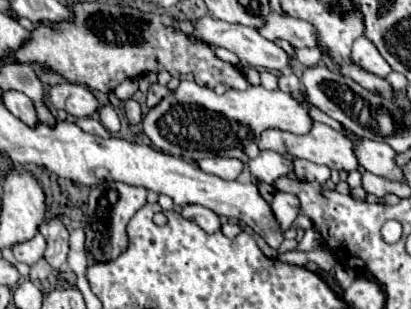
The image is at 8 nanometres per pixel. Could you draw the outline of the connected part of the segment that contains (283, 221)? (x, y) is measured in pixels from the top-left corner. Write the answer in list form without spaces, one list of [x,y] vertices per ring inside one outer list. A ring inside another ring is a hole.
[[[276,192],[270,206],[272,206],[272,212],[274,212],[282,230],[288,230],[300,214],[300,200],[296,198],[296,194]]]

